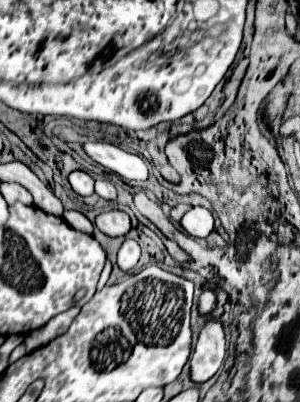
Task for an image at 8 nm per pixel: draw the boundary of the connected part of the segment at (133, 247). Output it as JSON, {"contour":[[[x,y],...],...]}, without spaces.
{"contour":[[[125,240],[123,246],[119,248],[119,254],[117,254],[117,264],[121,270],[129,272],[135,268],[135,264],[139,262],[139,256],[141,256],[141,248],[135,240]]]}

